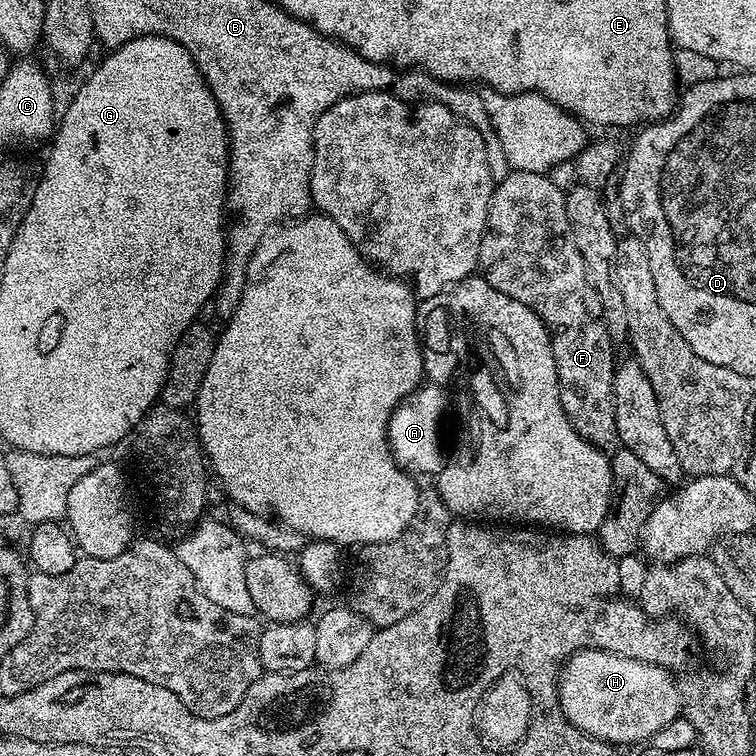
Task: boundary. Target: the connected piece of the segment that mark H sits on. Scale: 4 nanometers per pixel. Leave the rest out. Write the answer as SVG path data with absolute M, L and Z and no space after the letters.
M582 648L560 670L560 709L578 730L613 746L635 746L681 719L682 688L667 668L597 648Z

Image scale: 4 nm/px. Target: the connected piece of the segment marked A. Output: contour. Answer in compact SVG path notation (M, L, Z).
M426 382L404 398L396 408L388 424L388 443L396 464L405 472L432 476L444 467L446 456L442 454L440 432L447 406L450 406L447 391L438 384Z

